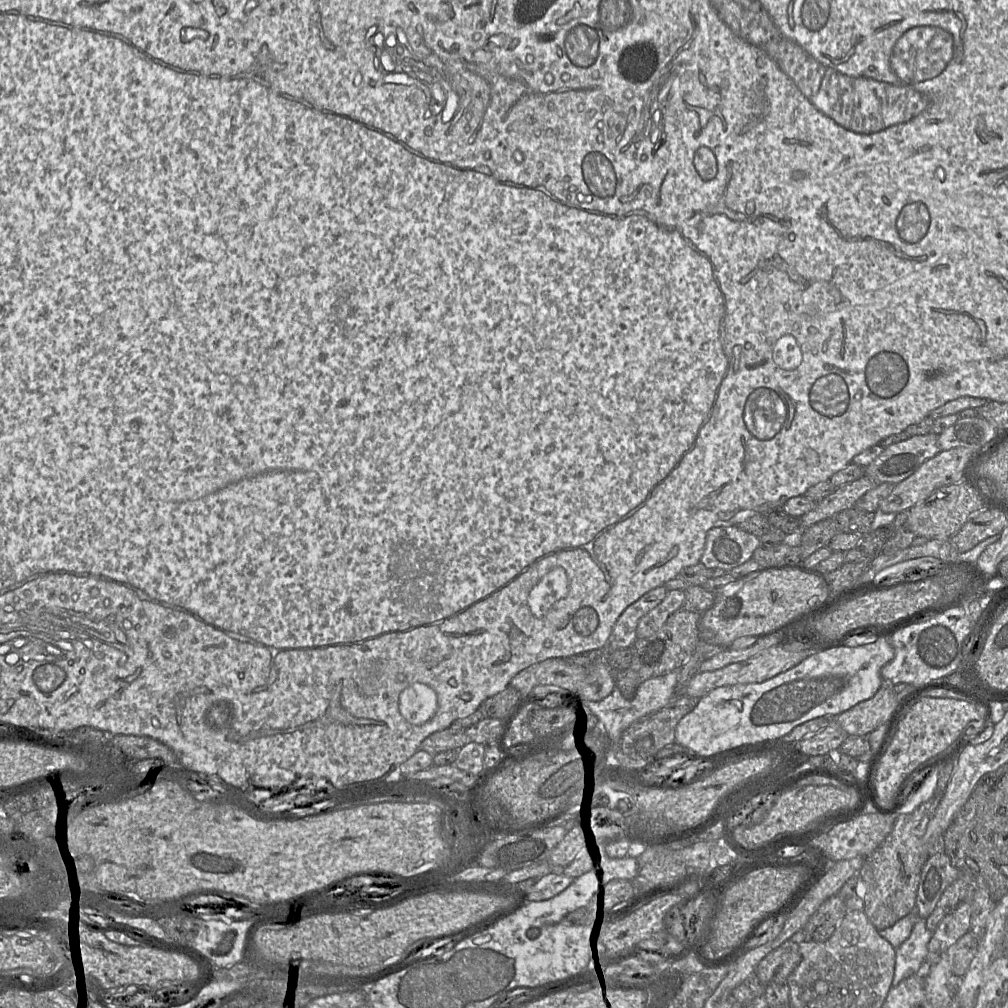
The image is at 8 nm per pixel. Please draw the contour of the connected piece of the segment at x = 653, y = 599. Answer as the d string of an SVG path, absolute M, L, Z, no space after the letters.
M664 585L645 593L630 604L618 617L609 636L610 650L618 650L633 645L640 618L656 607L666 597L668 590Z

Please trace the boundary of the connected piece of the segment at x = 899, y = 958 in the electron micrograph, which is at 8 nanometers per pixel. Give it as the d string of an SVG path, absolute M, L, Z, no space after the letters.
M918 919L908 939L895 948L895 968L892 987L904 979L921 974L928 955L928 945L933 932L927 926L925 919Z

